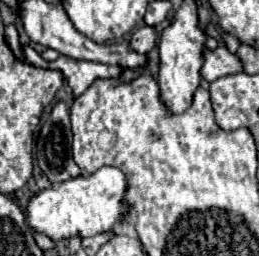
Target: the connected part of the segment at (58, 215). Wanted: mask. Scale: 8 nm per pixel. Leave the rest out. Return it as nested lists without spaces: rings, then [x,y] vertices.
[[[103,166],[89,176],[77,176],[69,182],[59,184],[57,188],[41,190],[35,198],[31,198],[25,208],[27,224],[41,234],[47,234],[53,240],[71,238],[71,236],[95,236],[101,232],[113,230],[123,222],[127,214],[125,206],[125,174],[115,166]]]

